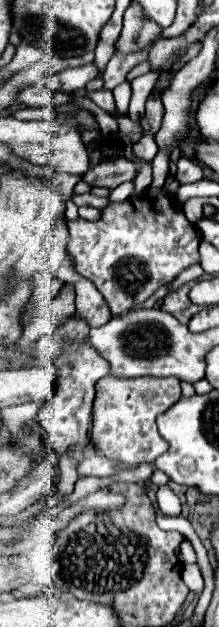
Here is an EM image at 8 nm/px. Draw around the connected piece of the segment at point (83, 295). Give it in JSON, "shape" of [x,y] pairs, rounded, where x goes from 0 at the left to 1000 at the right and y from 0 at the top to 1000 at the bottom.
{"shape":[[[283,421],[265,431],[274,447],[338,447],[347,456],[347,498],[411,517],[466,520],[484,517],[511,501],[493,498],[493,485],[475,485],[475,472],[438,466],[438,456],[365,437],[338,437],[311,421]]]}

